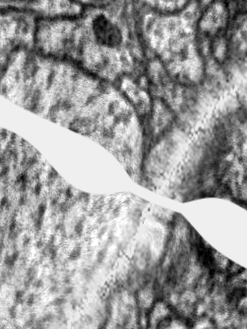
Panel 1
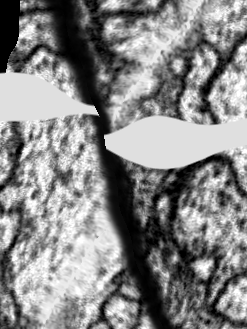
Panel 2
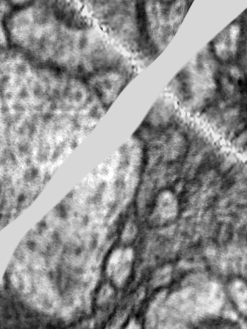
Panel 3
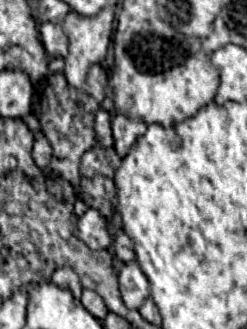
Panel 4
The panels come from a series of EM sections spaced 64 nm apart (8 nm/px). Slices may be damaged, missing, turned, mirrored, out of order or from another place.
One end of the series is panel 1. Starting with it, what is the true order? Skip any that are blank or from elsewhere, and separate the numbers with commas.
1, 2, 3, 4

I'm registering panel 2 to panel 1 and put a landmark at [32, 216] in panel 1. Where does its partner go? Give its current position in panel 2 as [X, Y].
[66, 195]

